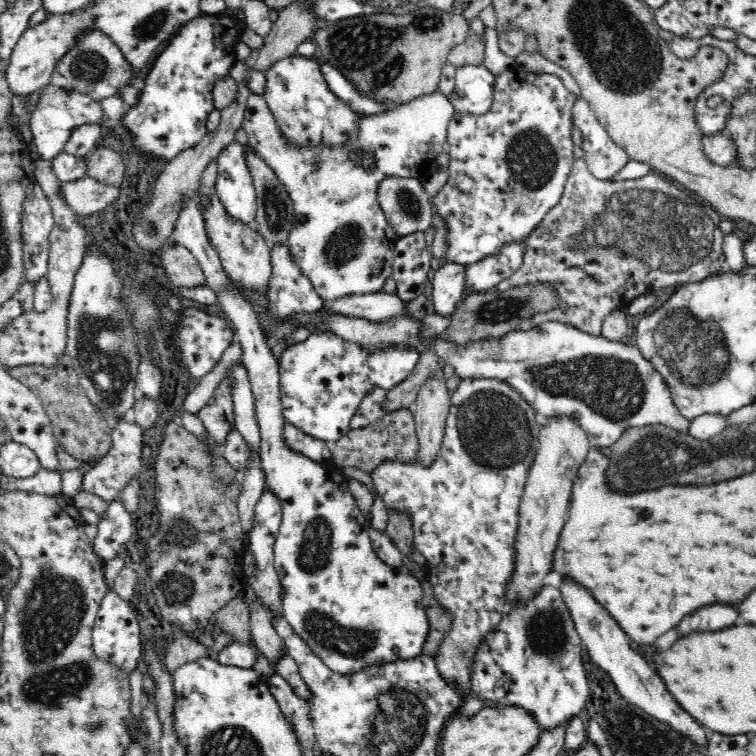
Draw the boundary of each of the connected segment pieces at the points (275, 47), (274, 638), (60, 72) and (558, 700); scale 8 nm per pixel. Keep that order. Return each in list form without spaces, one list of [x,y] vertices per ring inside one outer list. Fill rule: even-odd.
[[[294,1],[279,11],[278,19],[270,32],[263,36],[258,48],[251,50],[250,56],[242,63],[250,72],[265,72],[279,60],[298,55],[297,48],[316,31],[318,22],[314,13],[306,11]]]
[[[254,601],[250,607],[250,634],[253,638],[255,646],[262,656],[266,657],[266,661],[273,668],[273,675],[278,675],[278,661],[284,656],[288,655],[288,650],[285,648],[285,642],[276,633],[276,629],[270,623],[270,618],[273,617],[271,613]]]
[[[92,28],[84,30],[76,38],[74,46],[56,62],[52,85],[87,94],[98,102],[114,96],[122,86],[129,84],[134,70],[120,47],[105,32]]]
[[[544,585],[525,607],[506,611],[502,620],[484,636],[484,642],[476,648],[471,658],[469,674],[472,693],[500,705],[526,709],[542,724],[544,731],[553,730],[570,716],[583,715],[589,696],[588,680],[582,664],[583,642],[559,588]]]

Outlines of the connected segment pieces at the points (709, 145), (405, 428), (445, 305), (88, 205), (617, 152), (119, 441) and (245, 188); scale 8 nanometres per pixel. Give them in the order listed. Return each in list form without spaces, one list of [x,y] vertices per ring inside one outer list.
[[[726,130],[712,135],[703,135],[700,139],[702,139],[702,151],[712,163],[720,167],[741,166],[736,144]]]
[[[412,408],[386,413],[378,422],[366,428],[350,429],[344,437],[329,444],[330,463],[338,467],[354,467],[372,473],[384,462],[412,464],[417,461],[418,439]]]
[[[449,262],[435,272],[430,285],[434,314],[450,319],[457,309],[464,294],[464,277],[466,268]]]
[[[88,175],[72,182],[61,182],[61,198],[77,216],[98,213],[114,202],[118,196],[120,196],[119,188],[102,186]]]
[[[582,97],[575,100],[573,122],[582,132],[584,144],[581,147],[585,150],[584,159],[592,176],[608,179],[626,169],[630,163],[628,153],[610,138],[608,131],[596,120],[592,106]]]
[[[125,419],[113,425],[112,446],[109,451],[99,459],[98,464],[83,477],[81,487],[109,503],[120,500],[124,487],[139,477],[143,471],[143,434],[138,423],[130,424]]]
[[[234,140],[216,156],[215,194],[232,219],[253,226],[257,214],[257,193],[249,171],[244,146]]]

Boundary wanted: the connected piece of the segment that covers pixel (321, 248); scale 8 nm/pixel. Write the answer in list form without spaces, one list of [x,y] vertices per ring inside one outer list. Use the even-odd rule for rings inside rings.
[[[483,64],[480,66],[457,67],[455,86],[447,97],[440,91],[412,99],[378,114],[370,114],[359,120],[359,133],[355,139],[350,139],[339,147],[310,147],[300,149],[290,145],[276,127],[276,119],[268,108],[263,95],[252,93],[247,100],[243,128],[247,132],[248,145],[264,159],[268,167],[276,174],[283,189],[295,209],[295,223],[288,236],[287,246],[291,253],[293,264],[306,276],[322,302],[337,301],[350,295],[367,295],[382,291],[384,282],[394,271],[394,252],[397,240],[401,238],[380,207],[377,189],[380,181],[387,176],[403,176],[418,178],[424,182],[430,178],[437,168],[438,154],[446,151],[448,125],[454,113],[468,115],[486,114],[493,103],[495,74],[492,74]],[[368,157],[370,162],[363,164]]]

